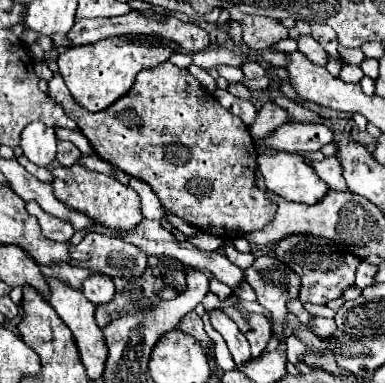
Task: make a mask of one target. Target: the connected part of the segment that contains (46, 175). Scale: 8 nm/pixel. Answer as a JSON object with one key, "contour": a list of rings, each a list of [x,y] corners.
{"contour":[[[18,156],[16,158],[32,176],[36,176],[38,180],[42,180],[42,182],[52,182],[52,174],[50,174],[50,170],[46,170],[46,168],[38,168],[36,164],[30,164],[30,160],[26,160],[26,156]]]}

